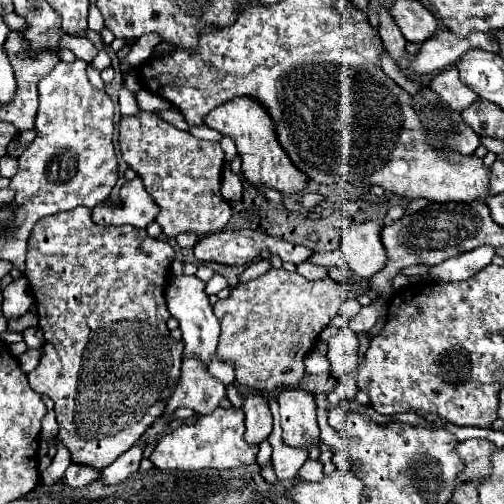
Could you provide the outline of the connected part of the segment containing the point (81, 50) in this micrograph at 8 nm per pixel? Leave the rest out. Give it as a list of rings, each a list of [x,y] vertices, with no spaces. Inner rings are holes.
[[[64,34],[60,40],[60,46],[71,50],[78,59],[90,63],[97,55],[98,51],[91,41],[82,37]]]

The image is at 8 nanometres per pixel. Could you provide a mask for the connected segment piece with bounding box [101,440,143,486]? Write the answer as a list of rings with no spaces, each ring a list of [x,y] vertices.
[[[141,440],[129,448],[129,452],[123,452],[113,464],[109,464],[103,472],[101,472],[101,482],[105,486],[115,486],[125,482],[133,472],[137,472],[139,462],[143,458],[143,448],[141,448]]]

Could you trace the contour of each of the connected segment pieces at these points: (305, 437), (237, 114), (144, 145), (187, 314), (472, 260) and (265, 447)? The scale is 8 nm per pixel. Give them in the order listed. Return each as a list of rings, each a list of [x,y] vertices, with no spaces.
[[[283,390],[279,396],[279,412],[281,412],[281,428],[283,428],[283,442],[287,446],[305,448],[309,450],[313,444],[321,446],[321,430],[317,424],[317,406],[315,398],[303,390]]]
[[[235,96],[221,106],[213,108],[205,118],[205,124],[219,130],[221,134],[227,134],[235,140],[237,152],[243,158],[243,176],[253,184],[267,184],[277,188],[279,192],[297,192],[305,186],[307,176],[293,166],[287,152],[277,140],[275,122],[267,108],[253,96]]]
[[[139,112],[121,120],[119,146],[123,160],[143,178],[147,194],[161,208],[155,220],[167,236],[175,238],[183,232],[205,236],[225,228],[233,210],[221,194],[225,154],[217,142],[199,140],[161,118],[149,118],[149,124],[145,124],[145,112]]]
[[[175,276],[169,282],[169,288],[165,288],[165,300],[167,308],[173,318],[177,318],[179,328],[183,332],[183,358],[197,358],[201,364],[209,366],[211,356],[219,344],[219,320],[213,314],[213,306],[209,304],[209,298],[205,294],[205,282],[201,282],[197,276]]]
[[[479,246],[471,252],[465,252],[461,256],[449,258],[445,262],[441,262],[439,266],[431,268],[431,274],[427,278],[435,278],[439,276],[445,282],[455,282],[455,280],[467,280],[473,274],[477,274],[479,270],[483,270],[485,266],[491,264],[493,256],[495,256],[495,248],[493,246]]]
[[[264,440],[259,445],[259,452],[257,454],[257,464],[260,466],[260,468],[266,467],[270,461],[272,456],[272,447],[269,444],[268,440]]]

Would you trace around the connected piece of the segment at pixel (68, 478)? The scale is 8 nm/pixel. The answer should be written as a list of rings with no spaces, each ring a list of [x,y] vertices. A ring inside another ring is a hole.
[[[71,464],[63,476],[63,484],[71,486],[71,488],[79,488],[85,484],[91,484],[93,480],[99,478],[99,470],[93,466],[85,466],[85,464]]]

